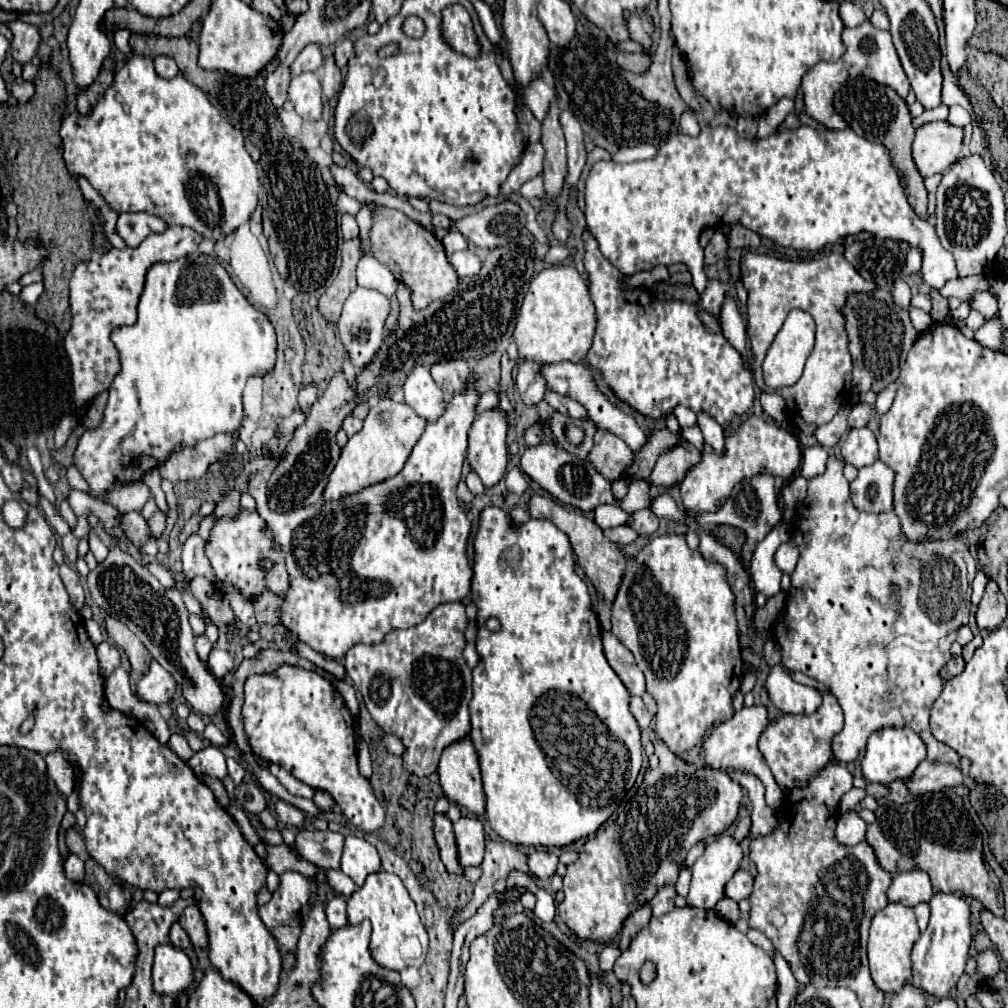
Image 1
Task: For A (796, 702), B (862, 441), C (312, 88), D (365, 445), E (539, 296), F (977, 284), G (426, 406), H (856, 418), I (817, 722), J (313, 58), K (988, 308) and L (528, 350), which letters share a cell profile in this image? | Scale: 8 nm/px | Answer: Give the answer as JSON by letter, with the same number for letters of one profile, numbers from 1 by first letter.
{"A":1,"B":2,"C":3,"D":4,"E":5,"F":6,"G":7,"H":8,"I":9,"J":10,"K":11,"L":5}

